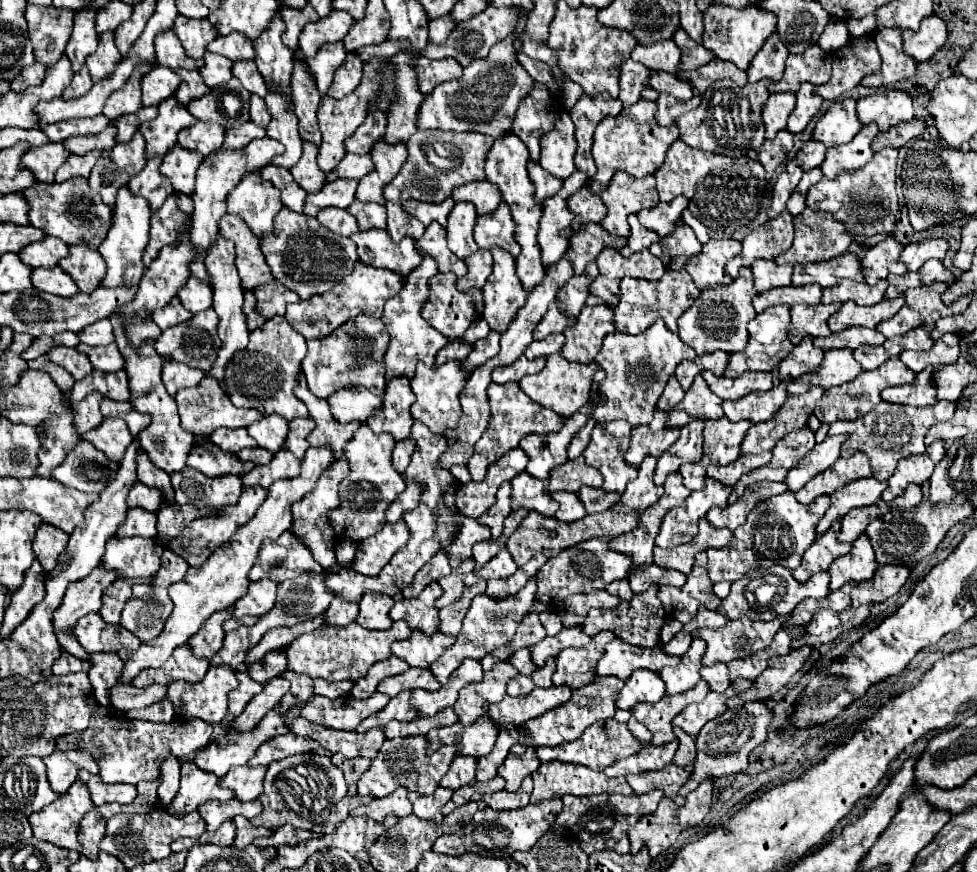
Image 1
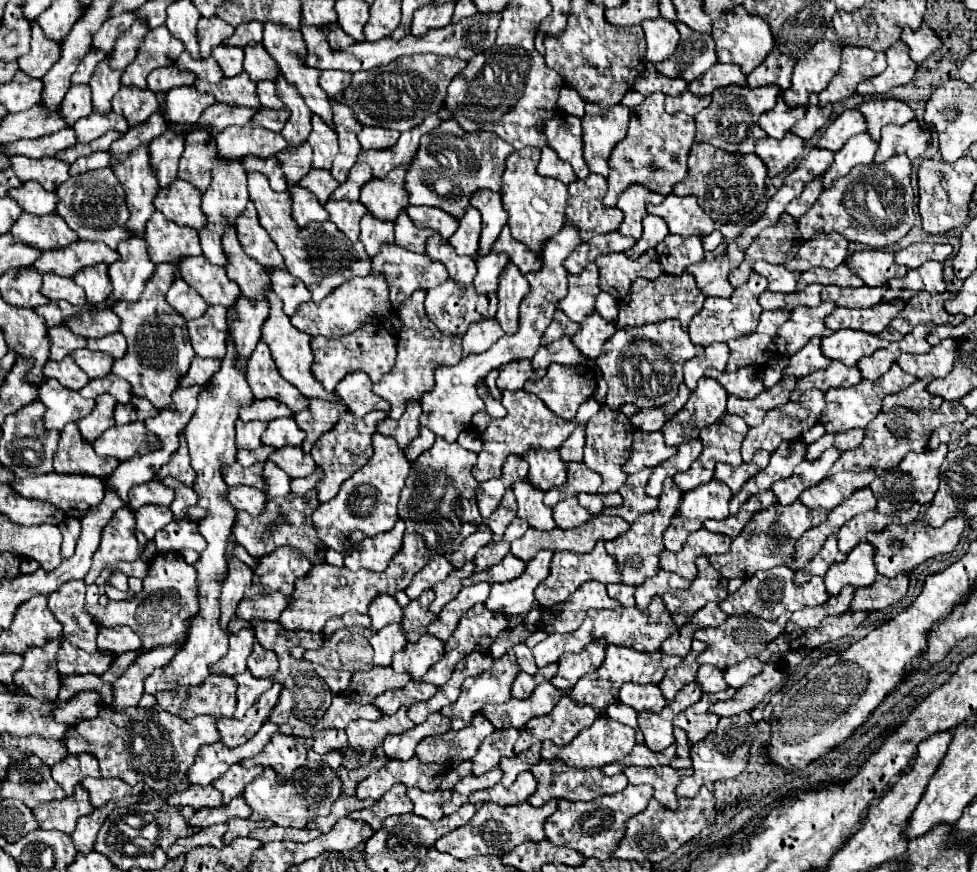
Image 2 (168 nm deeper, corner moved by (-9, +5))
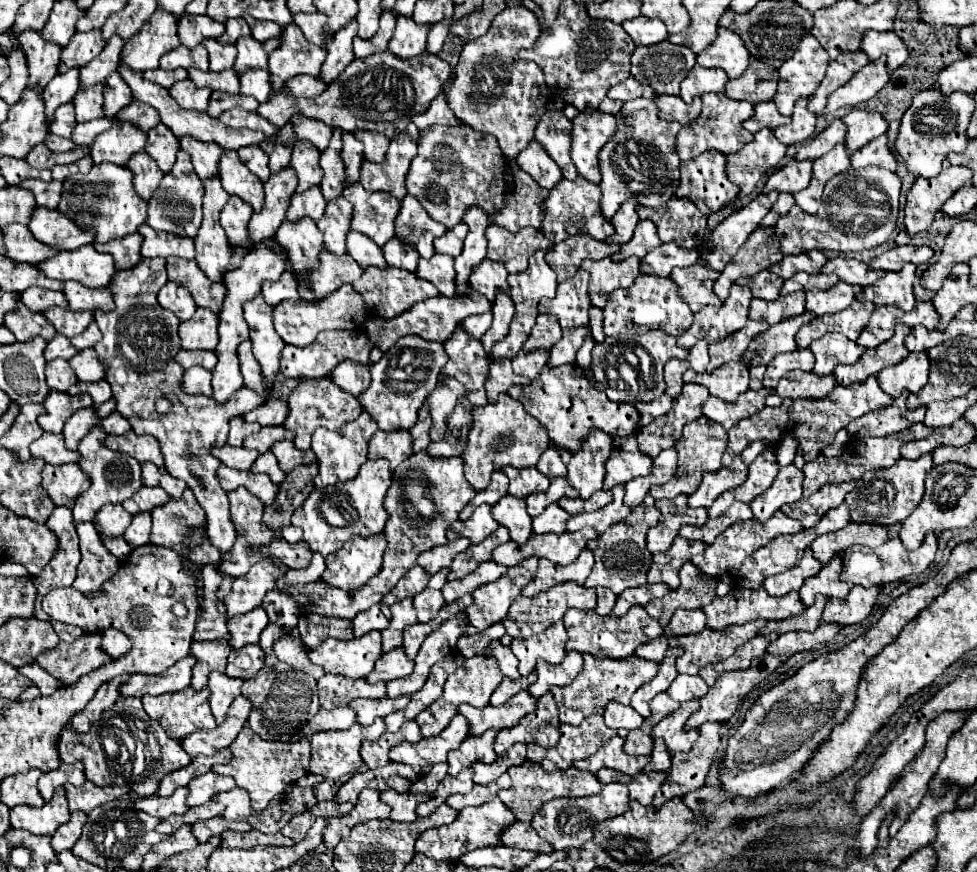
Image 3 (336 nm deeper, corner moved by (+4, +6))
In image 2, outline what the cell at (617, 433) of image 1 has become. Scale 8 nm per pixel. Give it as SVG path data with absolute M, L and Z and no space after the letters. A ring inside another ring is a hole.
M607 405L601 407L601 411L587 423L587 441L585 441L585 463L589 469L597 471L603 477L603 485L599 487L599 493L613 493L623 487L627 481L627 473L623 471L623 463L631 455L631 439L633 439L635 427L631 427L631 419L623 415L621 411L613 411Z

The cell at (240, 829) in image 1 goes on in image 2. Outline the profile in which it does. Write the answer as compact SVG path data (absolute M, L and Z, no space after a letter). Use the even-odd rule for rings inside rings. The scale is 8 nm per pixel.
M231 819L231 821L227 821L227 825L229 825L229 829L227 829L227 833L223 835L223 843L227 845L227 843L231 843L233 839L237 839L237 837L247 837L253 829L257 829L257 827L273 827L275 823L271 823L269 819L267 821L253 821L253 819Z

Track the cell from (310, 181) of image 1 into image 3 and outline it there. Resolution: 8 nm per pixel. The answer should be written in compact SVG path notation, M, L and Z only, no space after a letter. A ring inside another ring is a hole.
M318 186L302 192L302 194L294 194L292 196L292 204L288 208L288 214L286 218L290 222L298 222L298 218L312 218L314 222L318 222L324 214L324 208L326 208L326 200L320 192Z

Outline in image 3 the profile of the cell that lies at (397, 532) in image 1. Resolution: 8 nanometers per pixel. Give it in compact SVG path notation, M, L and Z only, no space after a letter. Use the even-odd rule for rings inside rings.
M384 534L370 538L354 536L344 546L326 556L326 570L322 582L342 590L356 590L364 586L382 568L382 554L386 550Z

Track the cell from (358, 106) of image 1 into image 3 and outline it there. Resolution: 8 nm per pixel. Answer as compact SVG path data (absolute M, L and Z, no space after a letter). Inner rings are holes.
M336 128L330 140L330 146L322 152L322 158L320 158L320 166L324 168L324 178L320 188L326 202L334 202L334 198L340 198L342 190L348 186L344 162L340 158L340 148L342 148L342 130Z

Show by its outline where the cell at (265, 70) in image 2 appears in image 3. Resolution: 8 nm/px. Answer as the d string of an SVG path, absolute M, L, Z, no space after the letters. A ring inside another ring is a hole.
M282 34L278 38L270 38L270 42L256 42L252 36L238 38L236 42L237 56L234 70L244 72L248 68L268 69L268 55L282 44Z

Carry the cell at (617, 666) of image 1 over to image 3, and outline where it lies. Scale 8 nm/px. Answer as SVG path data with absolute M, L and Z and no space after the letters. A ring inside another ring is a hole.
M586 654L582 674L578 674L578 678L574 678L572 684L554 686L554 690L550 690L560 708L560 722L580 724L590 714L604 714L604 706L612 700L620 702L620 704L630 704L630 696L642 684L650 682L656 672L658 672L656 662L642 660L636 654L632 654L630 658L622 658L622 660L610 660L610 658L596 660L594 656Z

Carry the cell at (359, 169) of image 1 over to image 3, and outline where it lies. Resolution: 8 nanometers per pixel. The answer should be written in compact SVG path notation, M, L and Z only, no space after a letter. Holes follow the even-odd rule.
M410 122L406 130L390 142L386 160L382 164L364 160L360 170L360 184L370 192L388 192L396 200L402 200L406 196L406 174L416 154L416 144L418 128Z

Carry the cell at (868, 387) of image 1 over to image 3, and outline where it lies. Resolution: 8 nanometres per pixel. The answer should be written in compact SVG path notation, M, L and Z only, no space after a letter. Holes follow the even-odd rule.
M870 376L866 382L860 384L836 386L824 400L794 400L788 410L788 434L798 440L798 454L804 458L804 462L810 462L816 460L822 450L834 442L836 432L846 428L854 418L886 408L892 402L894 400L878 386L876 376Z

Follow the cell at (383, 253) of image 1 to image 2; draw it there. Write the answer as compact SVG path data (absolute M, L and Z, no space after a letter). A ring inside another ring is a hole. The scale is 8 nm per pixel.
M385 243L379 251L379 255L375 255L373 261L373 269L371 273L383 273L387 277L389 283L389 295L391 295L391 305L397 307L403 299L407 299L413 291L417 289L431 289L437 287L439 283L443 283L449 275L447 269L443 267L443 263L435 263L431 259L427 259L427 253L415 253L415 251L407 251L395 243Z

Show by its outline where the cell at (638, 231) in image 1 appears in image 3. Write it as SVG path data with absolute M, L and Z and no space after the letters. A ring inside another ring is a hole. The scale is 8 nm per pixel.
M640 220L638 222L638 228L634 230L634 236L630 242L622 244L620 246L620 252L624 256L636 256L636 258L644 258L650 250L654 250L656 246L660 246L660 238L658 238L658 232L656 232L656 226L654 222L650 220Z

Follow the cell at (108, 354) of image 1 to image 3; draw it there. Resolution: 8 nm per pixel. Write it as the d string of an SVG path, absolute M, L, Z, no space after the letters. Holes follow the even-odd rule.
M92 320L92 322L90 322L90 326L86 328L86 332L82 332L80 336L74 336L70 342L72 342L72 346L74 346L74 348L84 350L84 348L92 348L100 338L102 338L102 332L98 330L96 322Z

